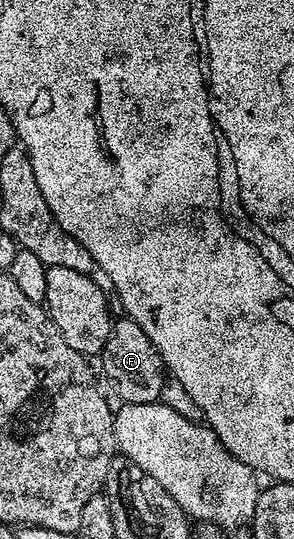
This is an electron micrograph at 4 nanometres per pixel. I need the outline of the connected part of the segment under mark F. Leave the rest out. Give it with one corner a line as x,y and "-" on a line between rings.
123,315
114,322
107,345
101,354
103,373
115,384
115,393
120,402
129,404
153,404
163,396
165,386
165,370
163,360
153,347
149,335
137,327
130,317

